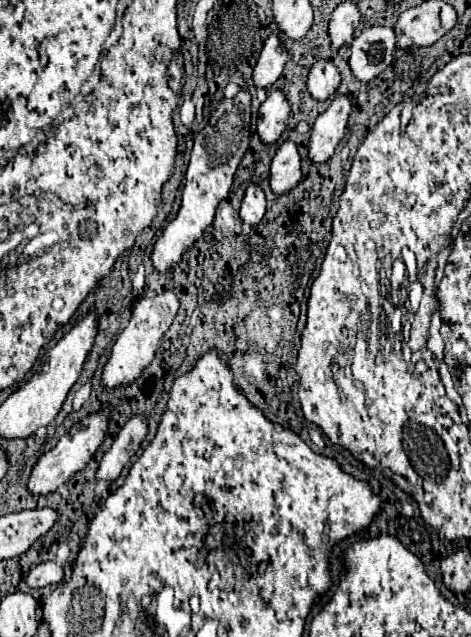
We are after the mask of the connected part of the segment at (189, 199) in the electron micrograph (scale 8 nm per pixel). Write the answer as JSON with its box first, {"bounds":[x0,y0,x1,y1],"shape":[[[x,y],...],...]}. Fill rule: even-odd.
{"bounds":[152,92,250,272],"shape":[[[240,92],[236,98],[222,100],[220,106],[210,116],[206,128],[202,128],[194,138],[194,148],[182,188],[182,204],[176,218],[164,228],[152,250],[152,266],[158,272],[174,268],[182,254],[196,244],[202,232],[212,224],[216,206],[228,196],[234,172],[248,148],[250,140],[250,94]]]}

